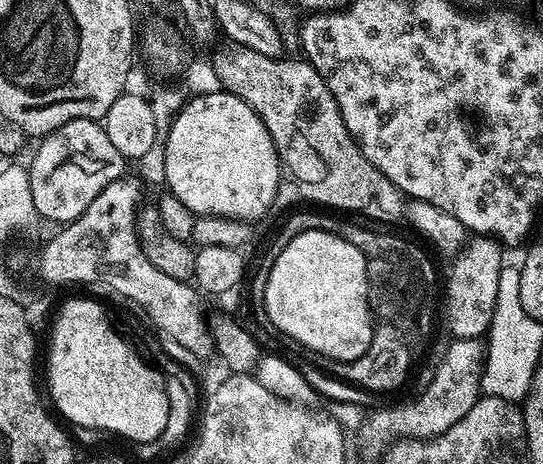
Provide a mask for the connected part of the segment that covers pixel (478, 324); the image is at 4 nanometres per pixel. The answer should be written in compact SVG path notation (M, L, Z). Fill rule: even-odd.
M489 237L470 238L461 248L452 281L445 279L443 314L449 322L449 335L453 339L481 339L488 332L497 304L499 273L503 266L500 250L502 248Z

